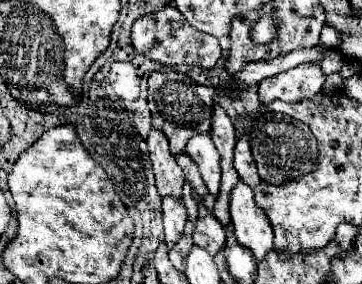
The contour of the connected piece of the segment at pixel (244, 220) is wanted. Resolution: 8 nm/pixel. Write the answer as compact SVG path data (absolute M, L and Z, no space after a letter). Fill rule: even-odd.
M239 181L239 185L231 193L231 219L233 219L233 227L235 227L239 245L247 247L255 255L255 259L261 261L273 249L273 229L271 229L271 223L269 223L265 211L255 205L253 189L243 181Z

